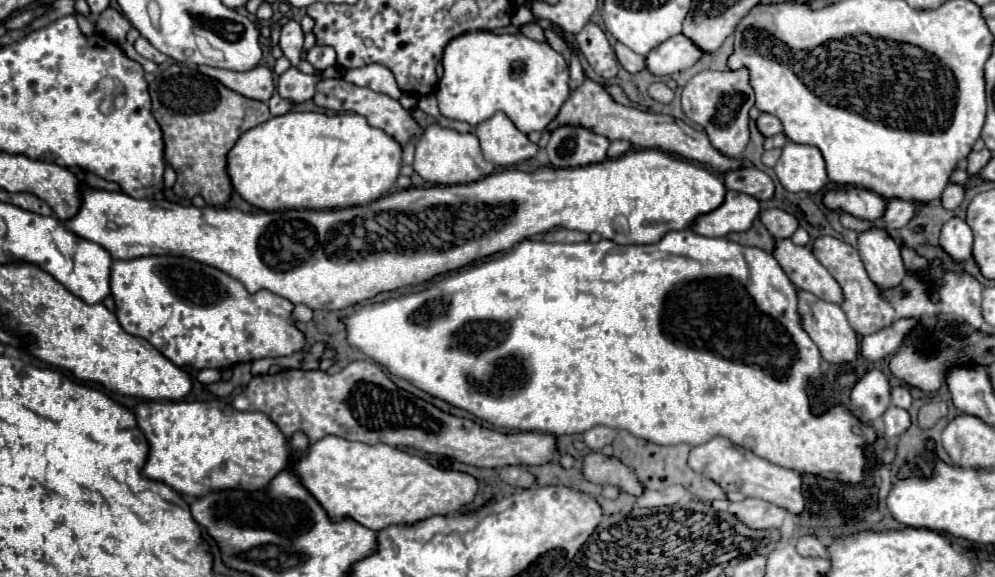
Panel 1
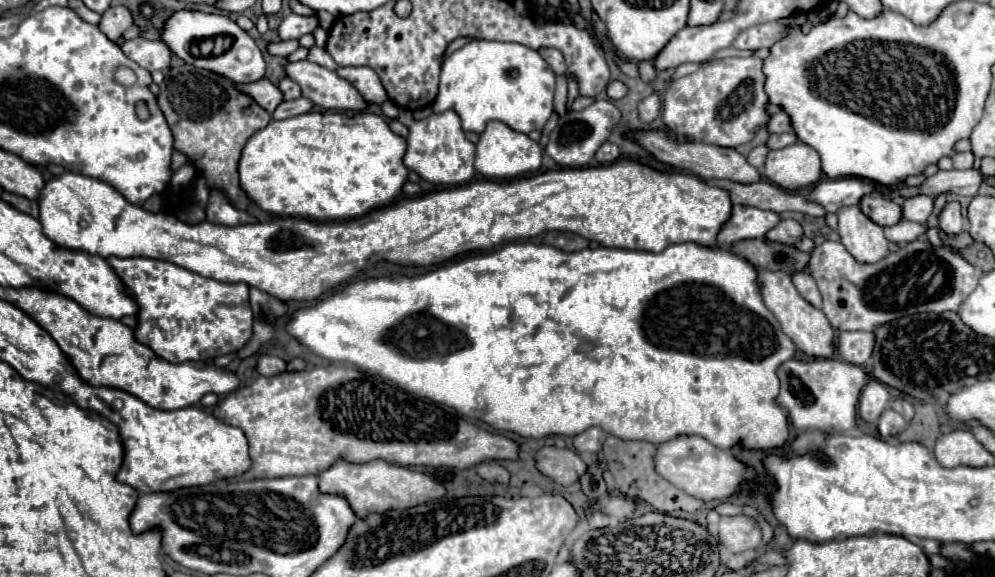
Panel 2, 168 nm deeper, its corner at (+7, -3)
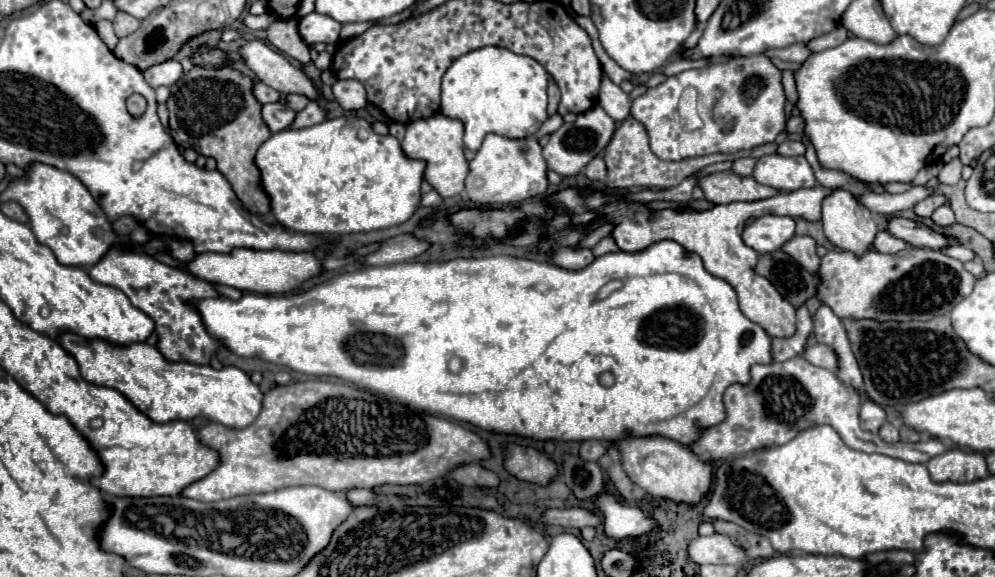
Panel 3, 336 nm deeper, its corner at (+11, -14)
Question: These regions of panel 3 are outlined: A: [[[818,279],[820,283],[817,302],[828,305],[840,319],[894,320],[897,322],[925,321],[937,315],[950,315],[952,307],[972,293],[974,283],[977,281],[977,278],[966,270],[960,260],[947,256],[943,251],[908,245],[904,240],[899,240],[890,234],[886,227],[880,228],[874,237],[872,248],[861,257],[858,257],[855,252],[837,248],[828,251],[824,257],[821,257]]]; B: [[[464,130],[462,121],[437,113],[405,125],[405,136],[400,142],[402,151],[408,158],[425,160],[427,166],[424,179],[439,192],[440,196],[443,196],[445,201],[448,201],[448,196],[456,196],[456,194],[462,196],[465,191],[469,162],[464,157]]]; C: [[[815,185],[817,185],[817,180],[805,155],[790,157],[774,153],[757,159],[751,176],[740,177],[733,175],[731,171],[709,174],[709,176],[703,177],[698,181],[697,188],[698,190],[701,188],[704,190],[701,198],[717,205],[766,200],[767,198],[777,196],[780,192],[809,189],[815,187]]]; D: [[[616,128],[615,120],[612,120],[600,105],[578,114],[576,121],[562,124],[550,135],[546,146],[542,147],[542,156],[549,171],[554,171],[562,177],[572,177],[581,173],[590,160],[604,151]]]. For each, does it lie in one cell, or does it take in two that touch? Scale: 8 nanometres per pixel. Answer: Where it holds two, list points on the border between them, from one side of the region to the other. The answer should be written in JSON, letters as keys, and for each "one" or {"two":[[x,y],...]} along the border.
{"A":{"two":[[908,246],[893,253],[884,253],[872,248]]},"B":"one","C":{"two":[[751,174],[759,183],[774,187],[779,192]]},"D":"one"}

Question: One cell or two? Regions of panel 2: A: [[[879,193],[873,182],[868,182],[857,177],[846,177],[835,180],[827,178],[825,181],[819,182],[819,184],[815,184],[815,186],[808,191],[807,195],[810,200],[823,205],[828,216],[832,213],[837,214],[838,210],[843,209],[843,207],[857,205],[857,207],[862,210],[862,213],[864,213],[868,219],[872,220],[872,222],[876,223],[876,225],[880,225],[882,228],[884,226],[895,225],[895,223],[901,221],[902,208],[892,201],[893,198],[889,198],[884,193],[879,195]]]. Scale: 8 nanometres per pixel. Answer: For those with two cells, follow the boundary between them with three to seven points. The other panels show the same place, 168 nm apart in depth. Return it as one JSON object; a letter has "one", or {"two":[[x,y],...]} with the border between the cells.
{"A":{"two":[[877,192],[865,194],[859,200],[857,206]]}}

